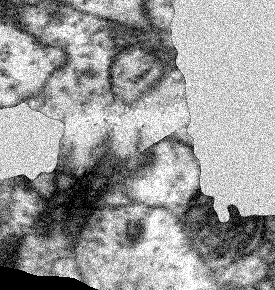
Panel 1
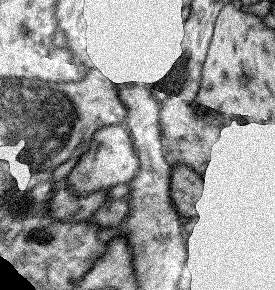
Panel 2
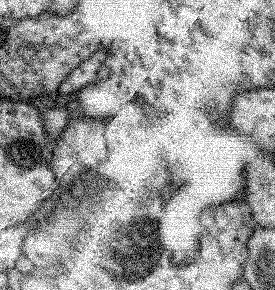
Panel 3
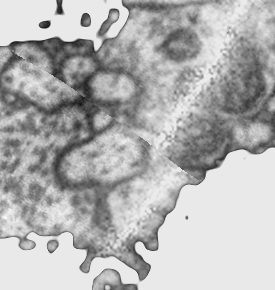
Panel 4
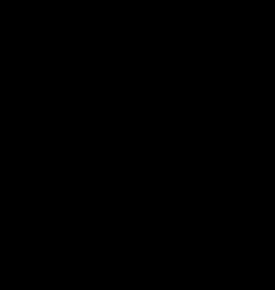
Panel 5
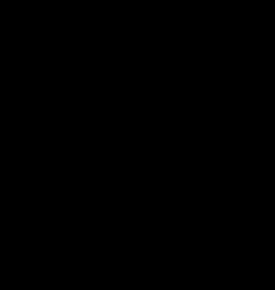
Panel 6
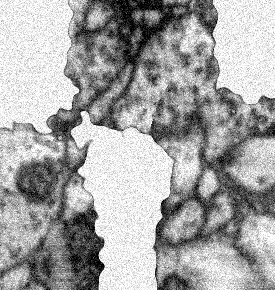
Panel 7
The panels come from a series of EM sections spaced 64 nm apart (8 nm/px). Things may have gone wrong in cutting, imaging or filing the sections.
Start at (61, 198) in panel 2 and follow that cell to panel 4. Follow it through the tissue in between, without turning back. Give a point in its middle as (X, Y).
(107, 86)

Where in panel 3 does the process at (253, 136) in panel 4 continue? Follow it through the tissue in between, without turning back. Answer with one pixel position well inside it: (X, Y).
(39, 247)

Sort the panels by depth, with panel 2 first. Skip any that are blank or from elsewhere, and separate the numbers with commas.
2, 1, 3, 7, 4

